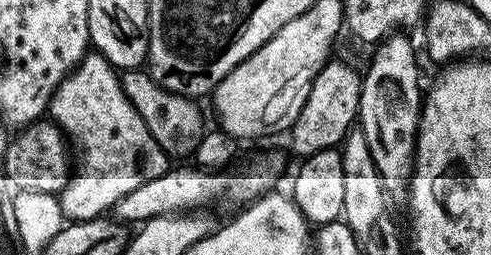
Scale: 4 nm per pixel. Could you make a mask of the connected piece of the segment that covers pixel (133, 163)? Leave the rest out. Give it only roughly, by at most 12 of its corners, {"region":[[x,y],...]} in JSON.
{"region":[[91,51],[51,96],[79,152],[64,218],[102,217],[169,158]]}

